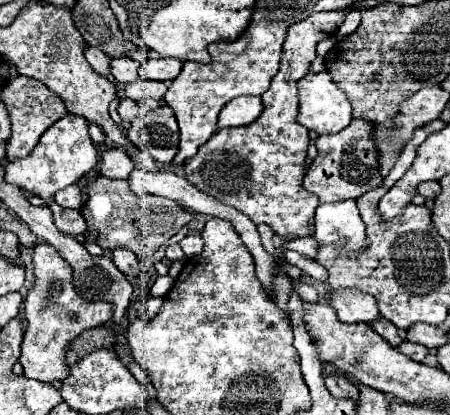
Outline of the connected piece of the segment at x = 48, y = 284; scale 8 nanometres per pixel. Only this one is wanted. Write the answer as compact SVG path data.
M40 244L34 248L34 276L36 284L24 302L24 318L28 320L28 328L24 332L20 364L24 368L24 376L52 384L68 374L68 366L64 364L68 342L76 334L108 322L112 318L112 308L108 302L84 302L76 294L70 266L56 254L54 246Z

